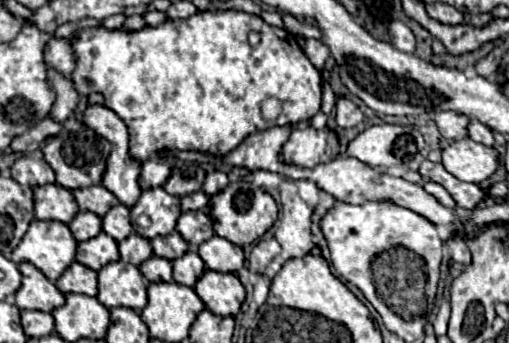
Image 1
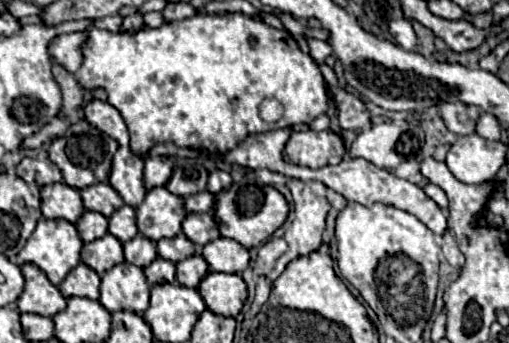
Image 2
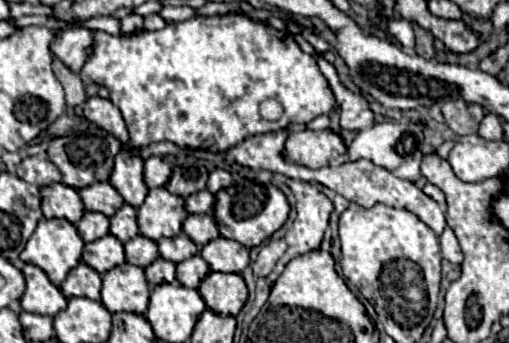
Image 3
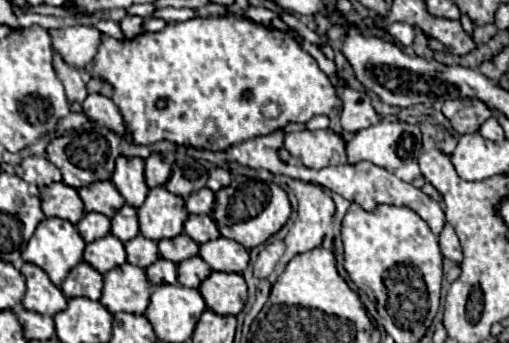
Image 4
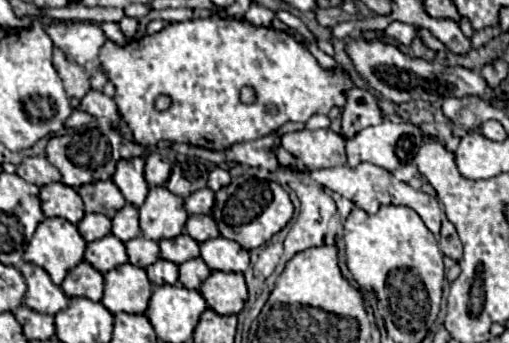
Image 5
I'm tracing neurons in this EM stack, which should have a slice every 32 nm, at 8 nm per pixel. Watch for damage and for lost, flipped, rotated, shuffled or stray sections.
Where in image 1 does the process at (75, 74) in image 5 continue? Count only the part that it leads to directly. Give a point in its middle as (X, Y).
(67, 96)

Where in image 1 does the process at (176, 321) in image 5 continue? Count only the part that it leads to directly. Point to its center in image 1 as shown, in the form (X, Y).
(172, 309)

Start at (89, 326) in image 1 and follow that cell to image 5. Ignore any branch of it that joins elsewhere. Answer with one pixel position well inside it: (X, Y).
(86, 323)

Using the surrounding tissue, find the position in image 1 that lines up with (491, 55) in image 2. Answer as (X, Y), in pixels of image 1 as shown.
(488, 60)

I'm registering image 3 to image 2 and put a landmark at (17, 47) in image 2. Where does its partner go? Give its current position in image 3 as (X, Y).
(17, 47)

